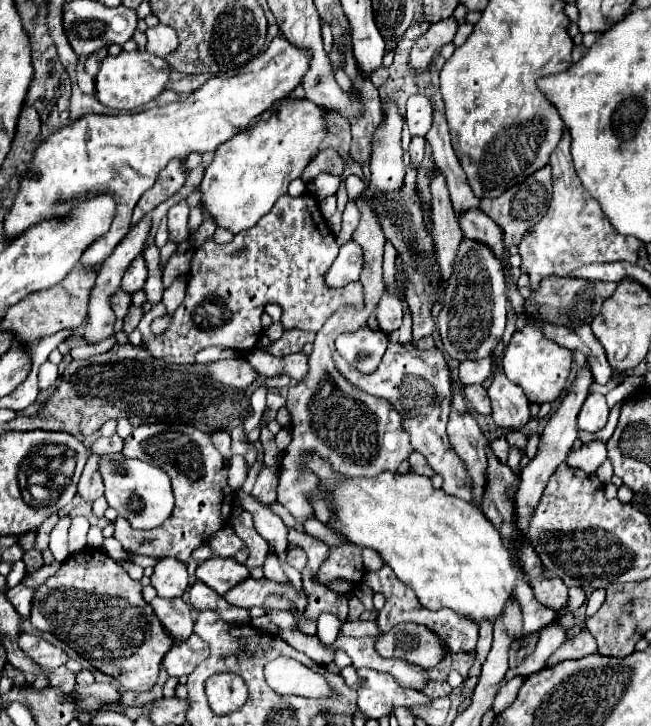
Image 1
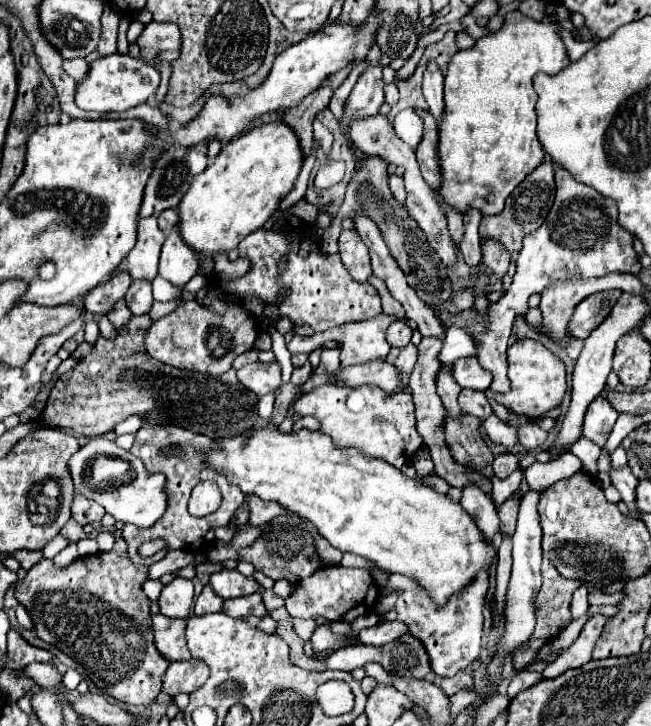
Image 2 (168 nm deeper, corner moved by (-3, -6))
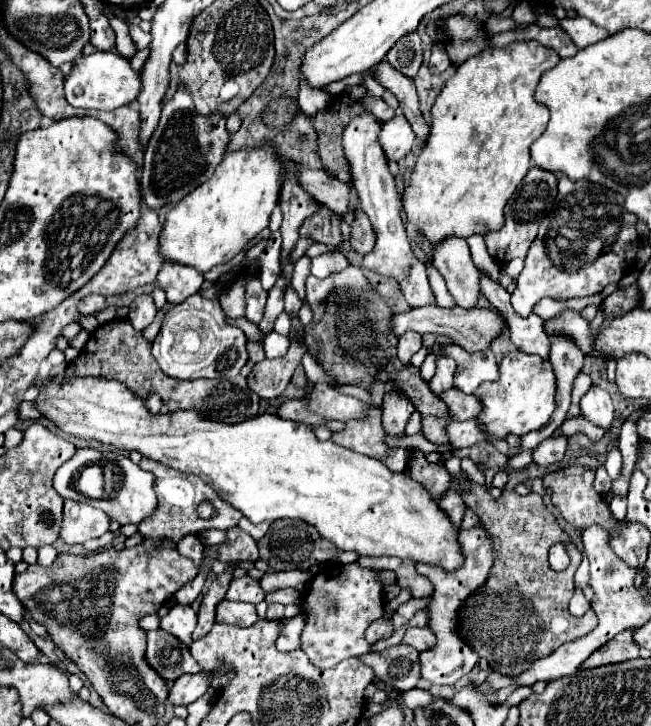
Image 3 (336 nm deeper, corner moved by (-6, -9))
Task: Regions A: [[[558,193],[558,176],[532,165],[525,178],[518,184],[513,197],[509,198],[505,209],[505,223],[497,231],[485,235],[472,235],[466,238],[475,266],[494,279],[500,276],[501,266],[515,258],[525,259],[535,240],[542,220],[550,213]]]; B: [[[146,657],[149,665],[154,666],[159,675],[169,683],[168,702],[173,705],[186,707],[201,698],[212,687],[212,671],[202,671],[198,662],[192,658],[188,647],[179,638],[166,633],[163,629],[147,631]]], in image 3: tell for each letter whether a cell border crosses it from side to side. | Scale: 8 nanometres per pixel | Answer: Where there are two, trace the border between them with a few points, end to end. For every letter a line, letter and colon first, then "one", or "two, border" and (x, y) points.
A: two, border (483, 235), (482, 238), (486, 250), (500, 266)
B: two, border (201, 671), (182, 673), (169, 684)

